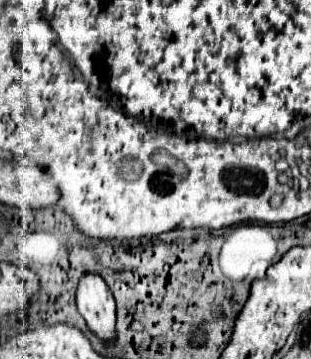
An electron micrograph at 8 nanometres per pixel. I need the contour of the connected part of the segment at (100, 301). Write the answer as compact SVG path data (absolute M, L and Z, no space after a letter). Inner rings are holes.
M95 272L83 274L79 278L75 296L77 296L77 310L85 318L87 326L103 340L113 338L115 336L115 300L105 280Z

